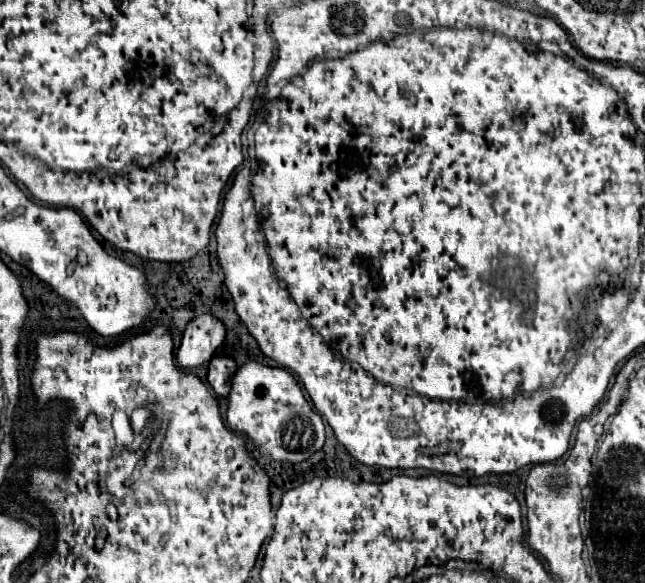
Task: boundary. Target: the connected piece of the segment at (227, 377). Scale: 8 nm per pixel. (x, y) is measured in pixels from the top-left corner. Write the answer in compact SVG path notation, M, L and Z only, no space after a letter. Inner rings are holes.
M220 354L220 356L214 356L210 360L210 364L208 364L208 384L212 386L212 390L218 396L222 396L222 398L228 396L232 376L234 376L236 370L238 370L238 364L232 356Z

